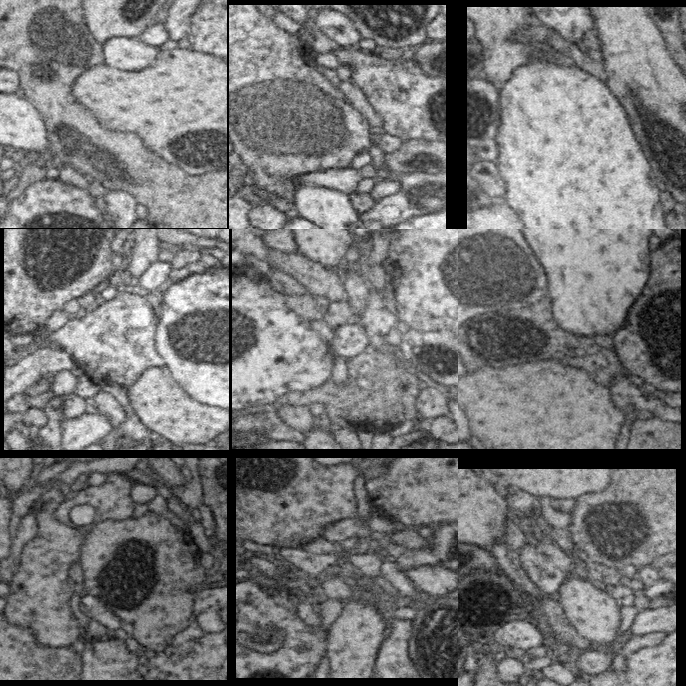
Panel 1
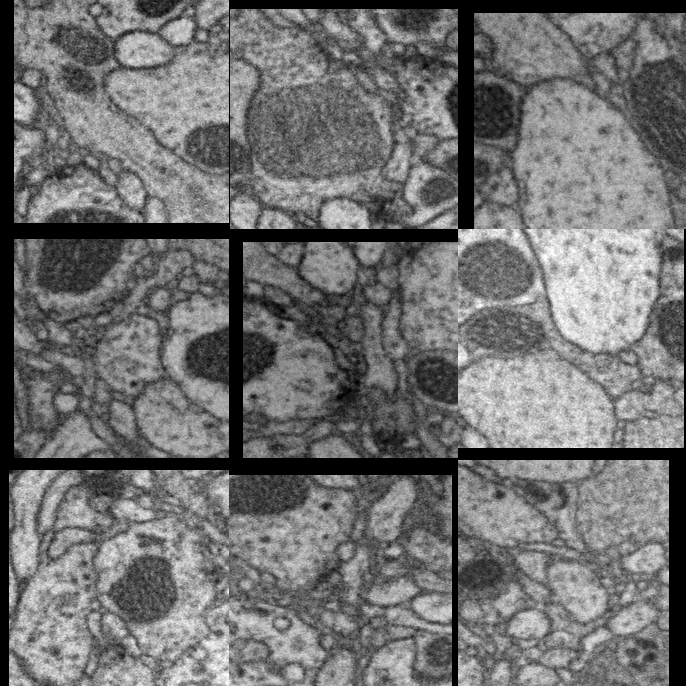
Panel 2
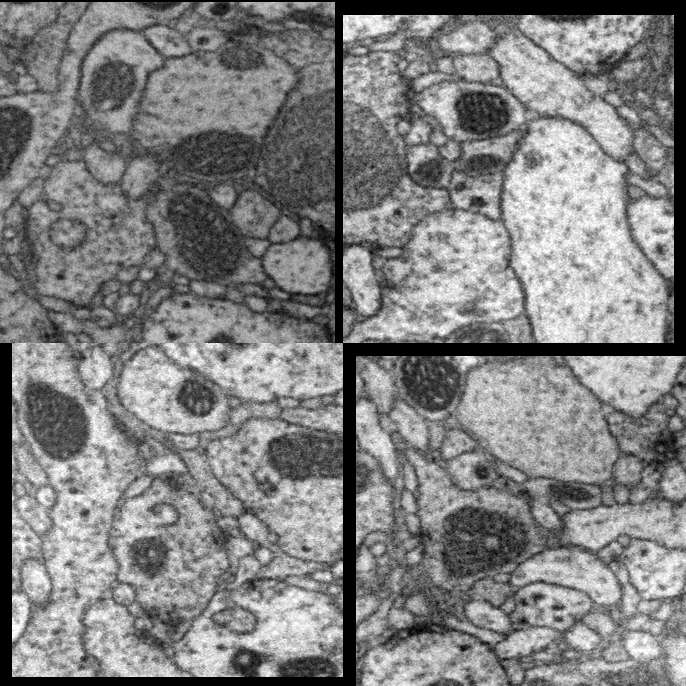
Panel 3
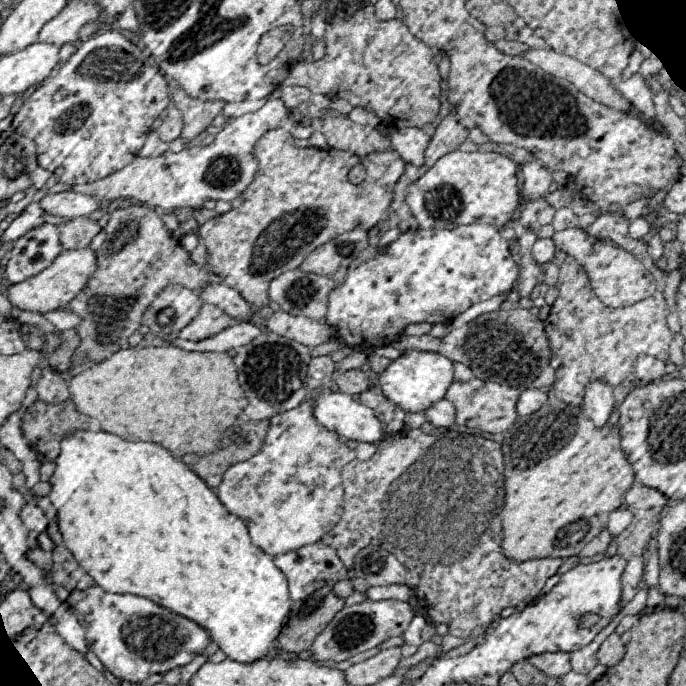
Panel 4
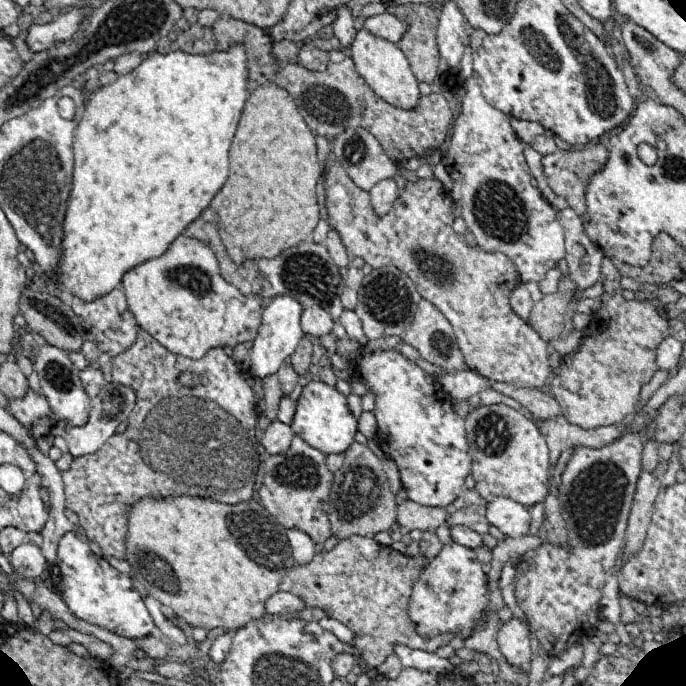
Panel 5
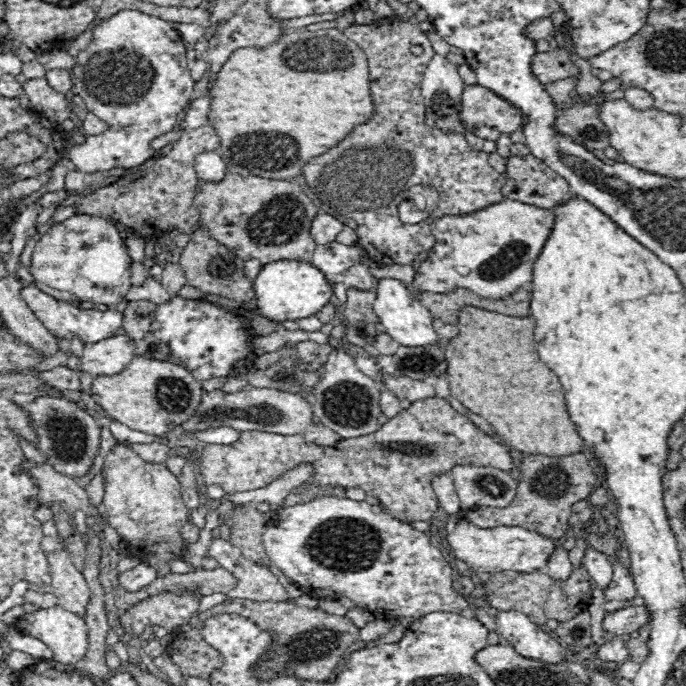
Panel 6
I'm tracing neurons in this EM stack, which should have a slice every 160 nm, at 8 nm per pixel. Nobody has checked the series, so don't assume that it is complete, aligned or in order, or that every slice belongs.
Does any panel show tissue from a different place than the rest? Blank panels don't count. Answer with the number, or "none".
none

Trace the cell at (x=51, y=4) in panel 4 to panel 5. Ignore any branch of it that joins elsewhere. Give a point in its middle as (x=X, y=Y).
(x=661, y=19)

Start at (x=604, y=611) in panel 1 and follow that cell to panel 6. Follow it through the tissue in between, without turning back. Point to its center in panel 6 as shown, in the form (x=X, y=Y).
(x=500, y=549)

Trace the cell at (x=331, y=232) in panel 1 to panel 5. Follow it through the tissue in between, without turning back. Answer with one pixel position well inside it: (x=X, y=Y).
(x=322, y=419)

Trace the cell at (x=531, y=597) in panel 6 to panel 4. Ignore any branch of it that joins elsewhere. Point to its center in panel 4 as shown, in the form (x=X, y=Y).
(x=75, y=233)

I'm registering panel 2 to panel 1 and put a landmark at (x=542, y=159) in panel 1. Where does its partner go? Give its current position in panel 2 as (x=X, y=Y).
(x=548, y=164)

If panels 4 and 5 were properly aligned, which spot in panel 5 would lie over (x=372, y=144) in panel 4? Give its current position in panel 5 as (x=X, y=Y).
(x=544, y=353)

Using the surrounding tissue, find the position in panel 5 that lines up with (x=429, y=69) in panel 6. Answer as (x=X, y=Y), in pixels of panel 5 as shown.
(x=78, y=454)

